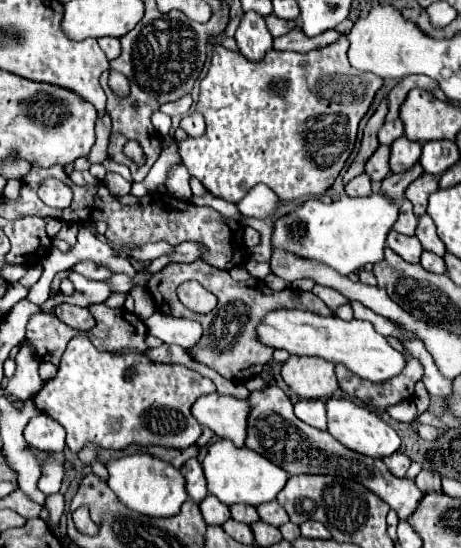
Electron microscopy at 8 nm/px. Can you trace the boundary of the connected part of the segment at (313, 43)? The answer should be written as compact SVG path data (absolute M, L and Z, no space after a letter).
M297 25L295 29L291 29L289 33L281 35L275 39L273 43L273 49L287 49L287 51L299 51L299 53L307 53L307 51L313 51L313 49L319 49L319 47L325 47L325 45L331 45L335 43L343 33L335 33L335 29L331 31L325 31L317 37L307 37L301 29L301 25Z

